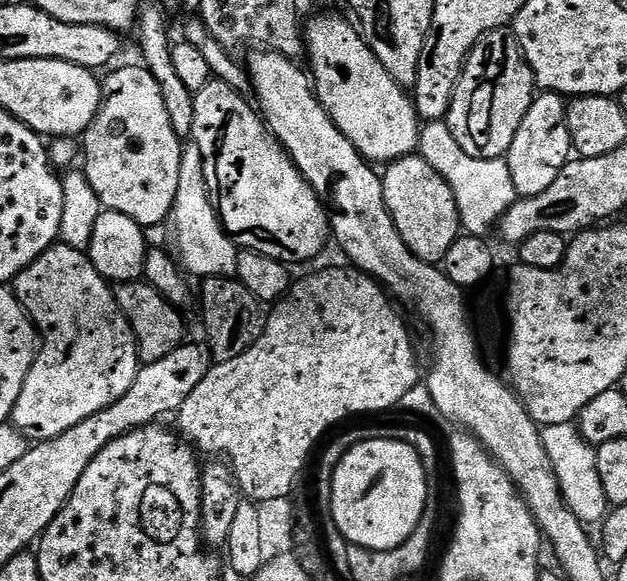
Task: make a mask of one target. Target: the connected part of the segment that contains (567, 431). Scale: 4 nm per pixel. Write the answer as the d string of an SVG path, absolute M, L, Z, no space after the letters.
M574 423L548 426L541 432L565 503L582 523L601 524L609 512L610 504L604 493L603 481L600 480L599 467L596 465L597 448L583 438Z

